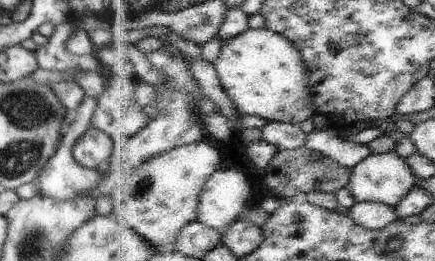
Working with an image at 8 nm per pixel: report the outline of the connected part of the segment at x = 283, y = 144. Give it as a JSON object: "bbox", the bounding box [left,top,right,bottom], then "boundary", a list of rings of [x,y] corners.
{"bbox":[261,122,310,152],"boundary":[[[269,122],[261,130],[263,139],[276,145],[281,152],[305,146],[310,136],[299,125],[289,122]]]}

